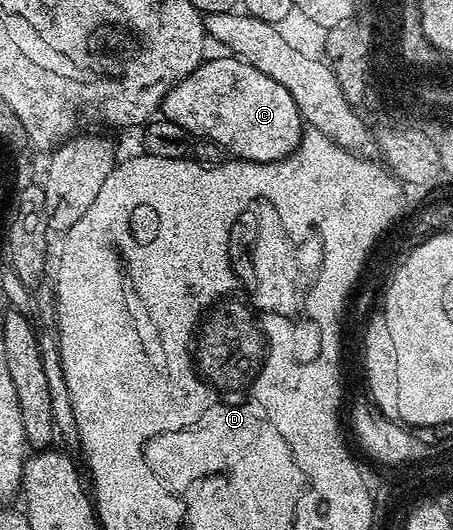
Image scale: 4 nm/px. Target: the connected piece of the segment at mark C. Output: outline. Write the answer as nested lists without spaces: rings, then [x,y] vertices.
[[[207,58],[193,73],[181,79],[163,99],[161,114],[168,121],[176,121],[176,125],[188,129],[191,137],[197,137],[199,140],[210,139],[214,143],[219,143],[223,152],[239,159],[257,163],[287,159],[302,144],[304,130],[302,110],[292,97],[292,93],[288,93],[288,89],[284,89],[280,81],[272,81],[272,77],[260,73],[260,69],[248,65],[243,59],[225,58]]]

